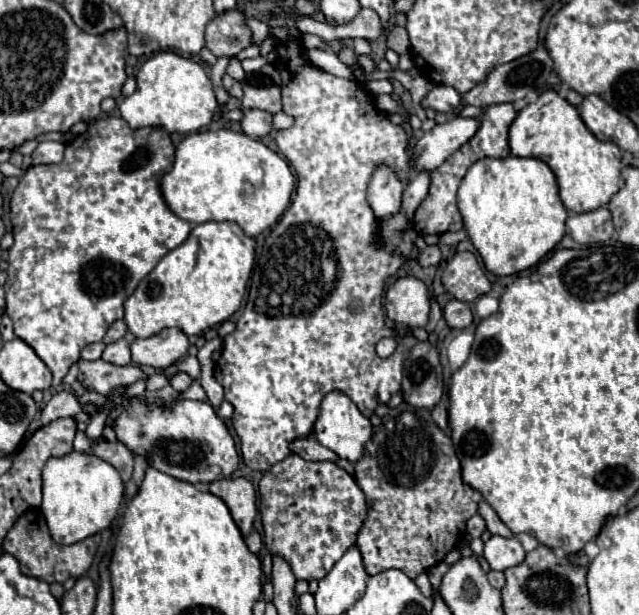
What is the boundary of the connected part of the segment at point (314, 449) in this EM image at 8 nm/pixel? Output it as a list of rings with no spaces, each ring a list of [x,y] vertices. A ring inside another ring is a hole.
[[[305,437],[293,439],[293,441],[289,443],[289,449],[291,449],[291,453],[301,455],[301,457],[307,459],[307,461],[323,461],[323,459],[337,461],[343,469],[347,469],[349,473],[353,473],[353,463],[349,463],[349,461],[341,461],[333,451],[325,449],[323,445],[319,445],[313,437],[307,437],[307,439],[305,439]]]

